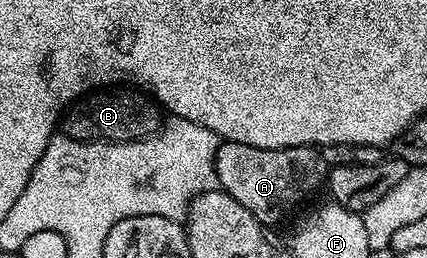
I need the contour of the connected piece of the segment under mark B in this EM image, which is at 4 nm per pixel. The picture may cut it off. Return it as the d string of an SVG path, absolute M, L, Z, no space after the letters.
M126 84L107 86L83 94L63 113L61 133L81 142L137 142L158 133L163 125L163 111L149 94Z

